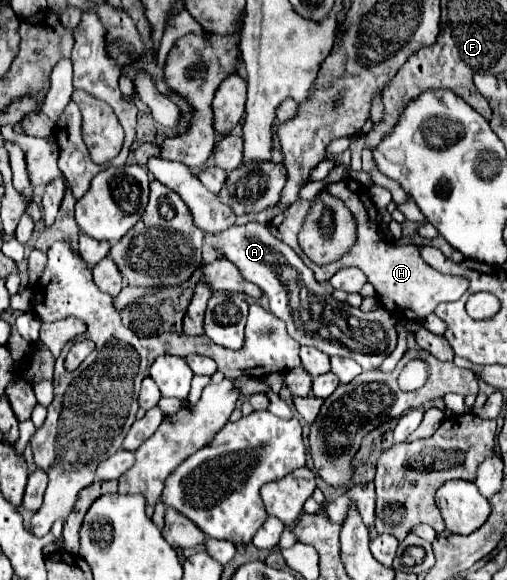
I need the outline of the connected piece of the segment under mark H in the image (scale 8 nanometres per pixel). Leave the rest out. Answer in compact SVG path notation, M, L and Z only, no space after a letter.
M345 178L337 184L325 184L323 192L329 192L331 196L339 198L353 212L353 218L355 218L355 224L357 224L357 242L353 244L349 254L341 256L337 262L317 266L299 248L297 234L305 224L309 208L317 202L317 196L313 200L297 200L295 204L291 204L289 210L283 214L285 220L277 226L277 238L283 240L285 244L289 244L303 258L303 262L315 272L315 278L319 280L319 284L327 282L341 268L347 268L347 266L361 268L365 272L367 280L375 286L377 298L383 304L383 308L389 310L395 318L405 318L405 320L415 320L415 322L419 322L427 314L431 314L437 308L437 304L459 300L465 294L469 282L465 278L459 278L459 276L443 276L441 272L437 272L435 268L425 264L425 260L421 258L417 246L393 246L391 242L381 242L379 224L375 222L377 220L377 210L375 210L375 204L369 200L369 194L367 194L363 184L357 184L357 180Z

